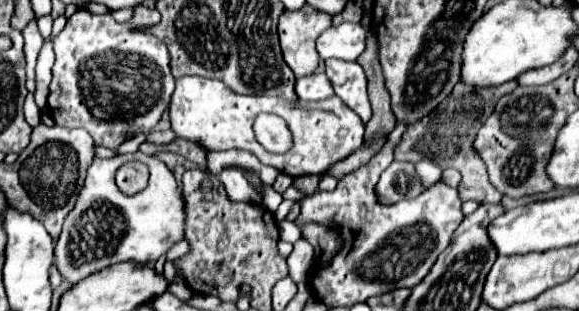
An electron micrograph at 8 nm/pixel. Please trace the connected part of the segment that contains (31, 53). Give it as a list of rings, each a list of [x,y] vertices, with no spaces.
[[[32,20],[24,30],[24,54],[26,54],[26,74],[28,74],[28,80],[26,80],[26,86],[28,90],[36,92],[36,78],[34,78],[34,66],[36,66],[36,58],[38,58],[38,52],[42,48],[42,36],[38,32],[38,26],[36,26],[36,20]]]

